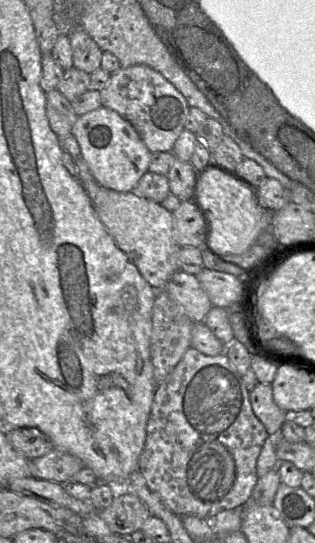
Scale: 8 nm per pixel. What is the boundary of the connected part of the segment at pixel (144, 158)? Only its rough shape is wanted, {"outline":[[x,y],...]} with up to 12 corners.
{"outline":[[100,107],[72,128],[96,182],[132,192],[152,153]]}

